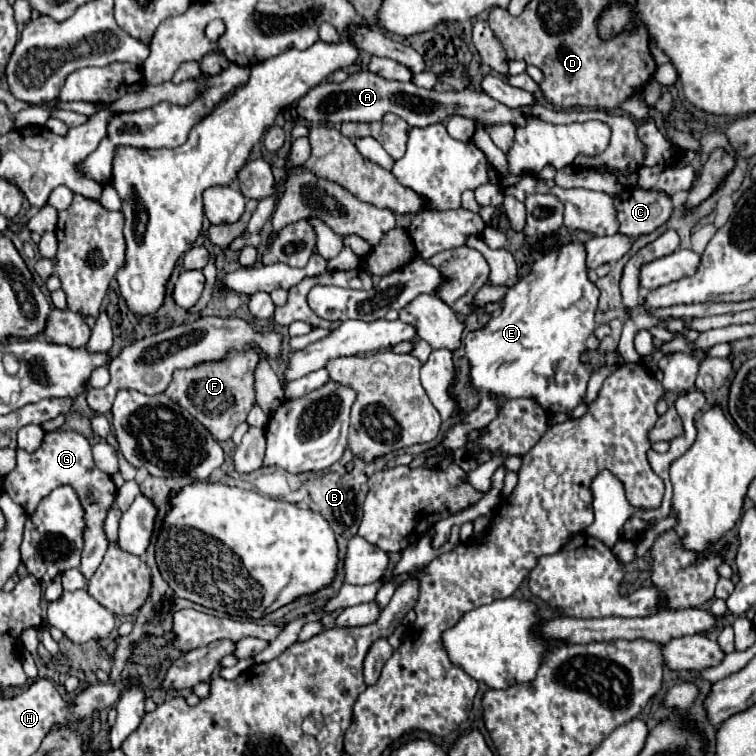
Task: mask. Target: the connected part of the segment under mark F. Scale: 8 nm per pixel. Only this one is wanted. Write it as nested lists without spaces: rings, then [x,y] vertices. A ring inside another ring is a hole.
[[[256,351],[232,353],[220,363],[200,363],[188,371],[176,371],[166,395],[188,409],[208,431],[212,431],[216,441],[226,441],[232,437],[234,429],[246,421],[248,411],[256,405],[254,391],[254,371],[260,361]]]

